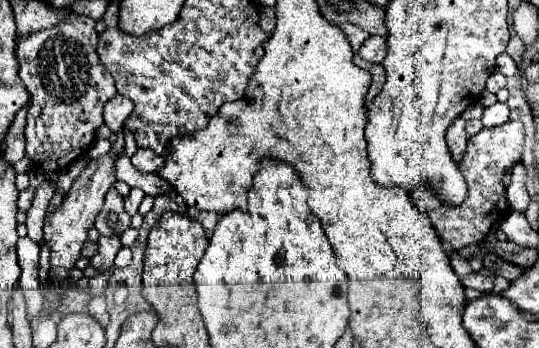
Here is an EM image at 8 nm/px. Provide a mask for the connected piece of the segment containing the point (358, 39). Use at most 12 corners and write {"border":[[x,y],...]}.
{"border":[[341,25],[353,49],[371,37],[367,31],[349,25]]}

